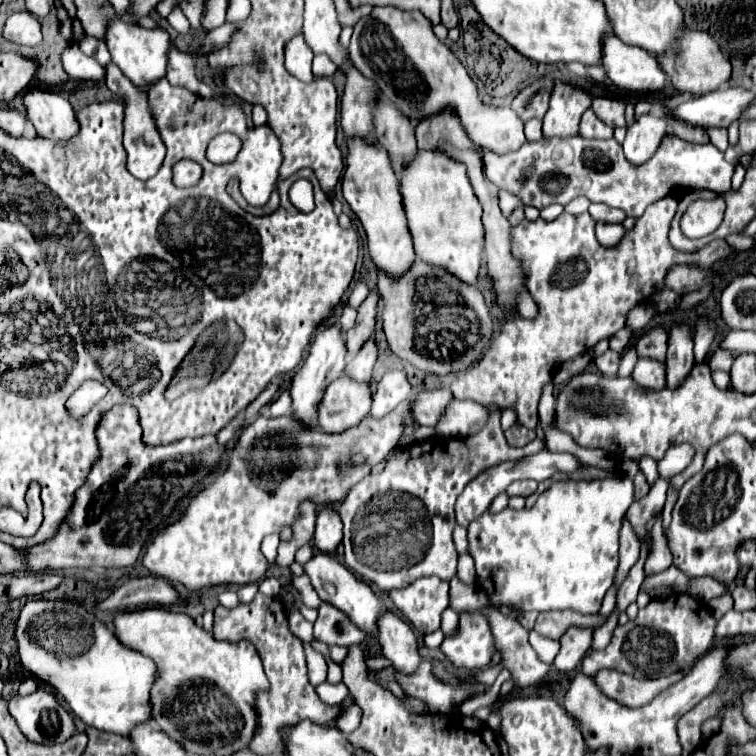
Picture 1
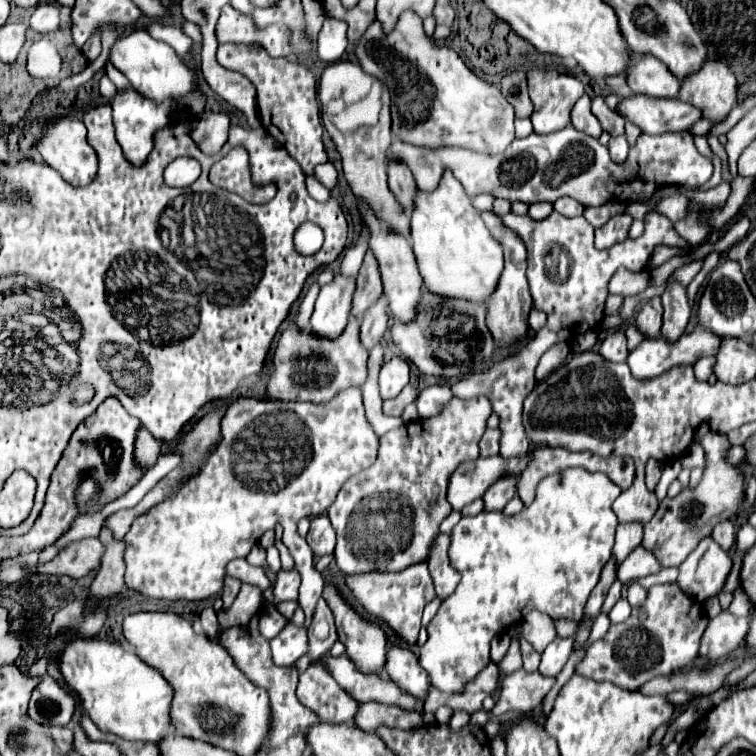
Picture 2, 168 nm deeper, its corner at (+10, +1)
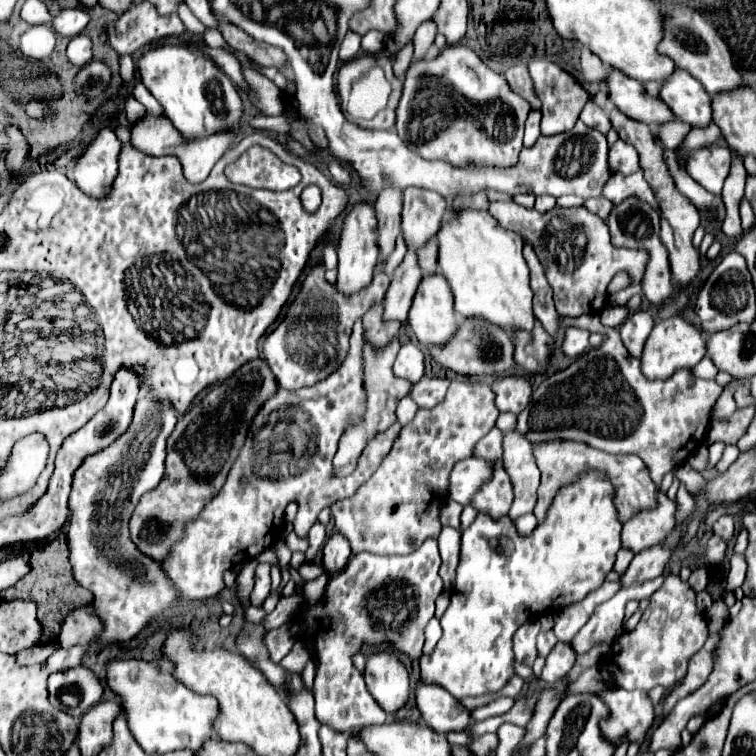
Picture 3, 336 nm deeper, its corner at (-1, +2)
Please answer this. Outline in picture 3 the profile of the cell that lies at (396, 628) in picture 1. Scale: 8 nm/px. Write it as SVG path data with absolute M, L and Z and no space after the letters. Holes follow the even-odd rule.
M421 678L415 688L415 700L423 722L443 734L449 730L463 730L471 722L469 710L451 698L447 690L439 690L439 686L427 686Z

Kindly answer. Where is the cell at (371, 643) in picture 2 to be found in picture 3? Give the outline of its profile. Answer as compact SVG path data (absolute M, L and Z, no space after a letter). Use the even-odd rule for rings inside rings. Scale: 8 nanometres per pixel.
M387 650L373 652L367 658L365 682L371 696L387 714L393 714L395 710L403 708L411 692L405 664L393 652Z

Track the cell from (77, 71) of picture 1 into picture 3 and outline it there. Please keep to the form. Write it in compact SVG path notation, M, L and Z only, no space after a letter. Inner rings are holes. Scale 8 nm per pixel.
M131 94L125 98L125 112L127 112L127 120L129 120L129 124L133 124L135 120L139 120L141 118L141 114L145 112L145 108L143 108L143 104L139 104Z

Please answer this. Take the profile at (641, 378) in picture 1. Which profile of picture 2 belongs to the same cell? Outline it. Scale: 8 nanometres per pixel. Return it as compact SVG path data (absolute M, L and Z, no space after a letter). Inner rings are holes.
M696 325L692 333L684 333L680 339L676 341L668 341L664 337L656 337L656 339L650 339L650 337L644 337L640 341L640 345L630 353L628 357L628 367L632 371L632 377L636 379L654 379L654 377L660 377L662 373L670 371L672 367L678 367L678 365L692 365L696 363L702 355L712 355L712 351L716 351L716 343L720 343L720 337L712 335L712 331L704 331L704 327Z

